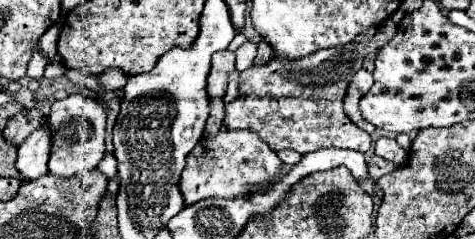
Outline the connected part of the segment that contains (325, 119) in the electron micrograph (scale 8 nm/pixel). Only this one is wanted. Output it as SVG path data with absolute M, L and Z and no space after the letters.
M384 21L376 35L364 43L346 43L342 47L320 49L304 59L286 61L272 57L262 67L250 67L240 73L240 95L236 101L226 105L224 123L230 129L254 129L274 151L292 149L298 153L316 151L322 147L356 149L366 153L372 139L366 131L356 127L344 111L344 95L348 79L354 77L362 67L368 53L378 51L396 33L394 21Z

